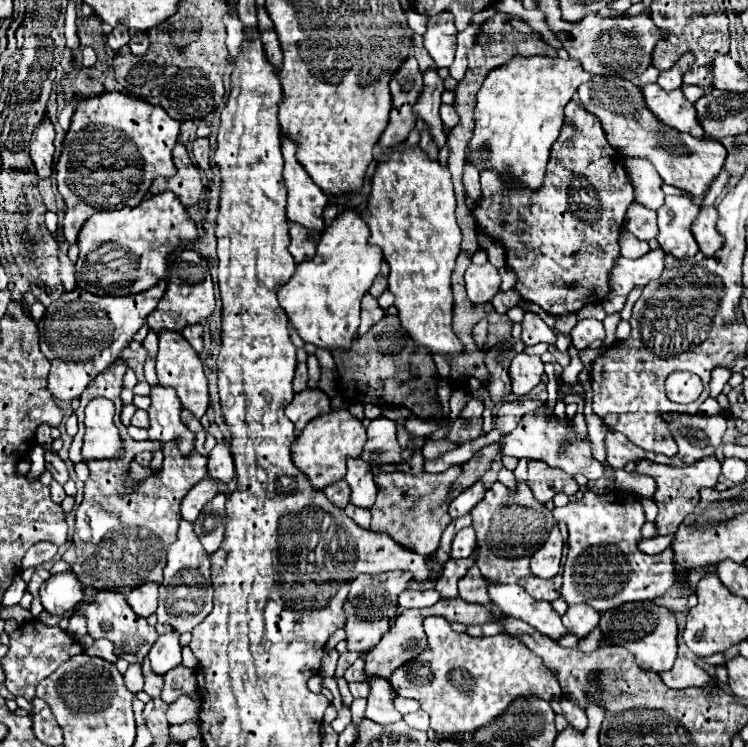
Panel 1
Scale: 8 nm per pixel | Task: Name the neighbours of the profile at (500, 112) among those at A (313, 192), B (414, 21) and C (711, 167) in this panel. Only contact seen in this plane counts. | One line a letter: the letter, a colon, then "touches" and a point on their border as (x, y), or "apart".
A: apart
B: apart
C: touches (581, 85)

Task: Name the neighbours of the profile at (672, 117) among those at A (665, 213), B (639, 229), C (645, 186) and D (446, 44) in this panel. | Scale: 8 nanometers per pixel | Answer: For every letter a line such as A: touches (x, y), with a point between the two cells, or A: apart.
A: apart
B: apart
C: apart
D: apart

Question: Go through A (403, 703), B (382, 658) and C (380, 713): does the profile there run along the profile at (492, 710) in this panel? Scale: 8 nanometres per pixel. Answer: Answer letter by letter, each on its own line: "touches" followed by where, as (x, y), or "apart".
A: touches (410, 699)
B: touches (415, 657)
C: touches (392, 687)

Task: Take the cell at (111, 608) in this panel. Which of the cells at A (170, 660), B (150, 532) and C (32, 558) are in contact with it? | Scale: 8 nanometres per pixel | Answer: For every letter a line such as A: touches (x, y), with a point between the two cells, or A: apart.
A: touches (151, 646)
B: touches (112, 590)
C: apart

